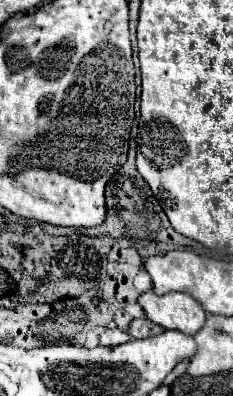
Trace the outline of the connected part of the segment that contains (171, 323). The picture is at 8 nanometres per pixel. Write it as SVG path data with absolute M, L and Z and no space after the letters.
M149 290L139 296L139 306L145 310L145 318L165 330L179 330L193 336L205 324L205 310L201 304L183 292L157 296Z

